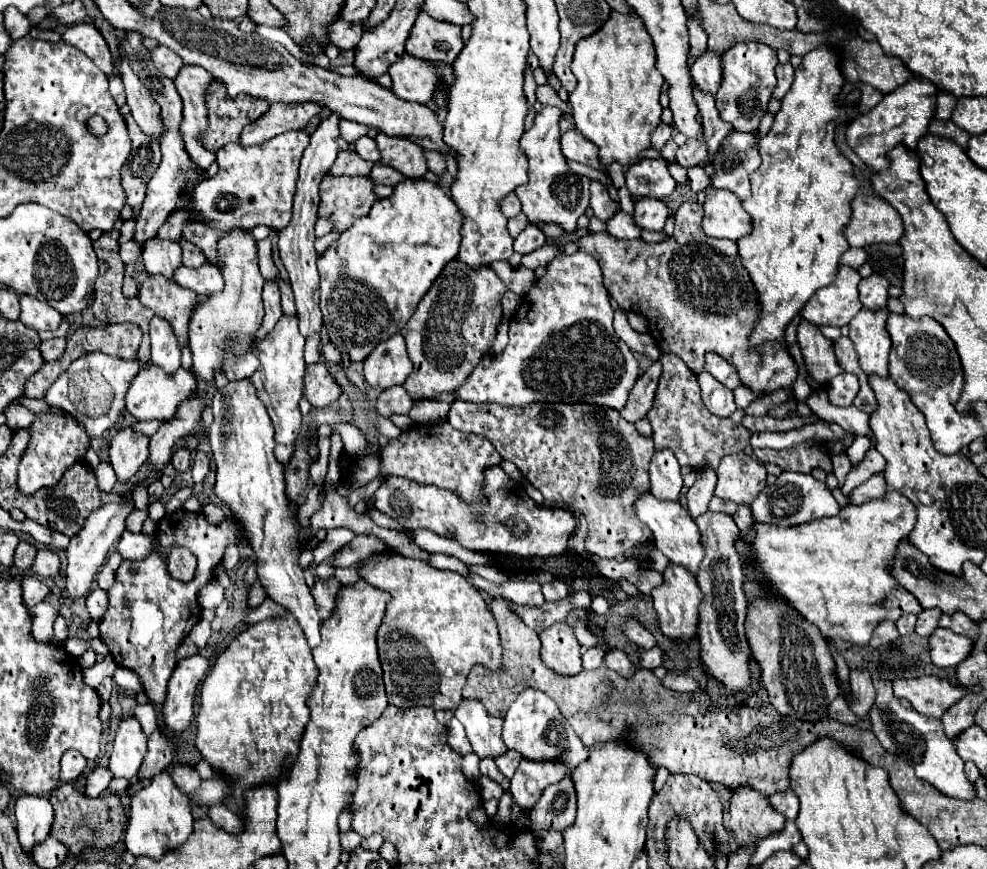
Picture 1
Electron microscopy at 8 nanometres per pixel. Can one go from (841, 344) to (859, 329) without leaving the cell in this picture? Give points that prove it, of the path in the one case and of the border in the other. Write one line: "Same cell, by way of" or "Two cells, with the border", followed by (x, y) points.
Two cells, with the border (849, 337), (852, 340), (854, 347), (856, 348), (859, 357), (859, 364), (864, 373)

